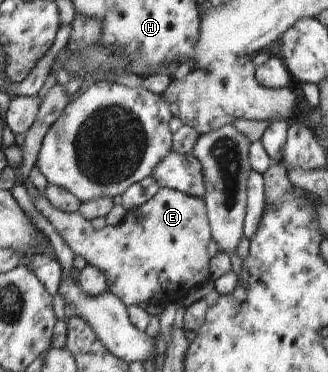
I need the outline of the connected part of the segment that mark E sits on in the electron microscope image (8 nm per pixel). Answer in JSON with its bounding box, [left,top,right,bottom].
[32,188,213,305]

